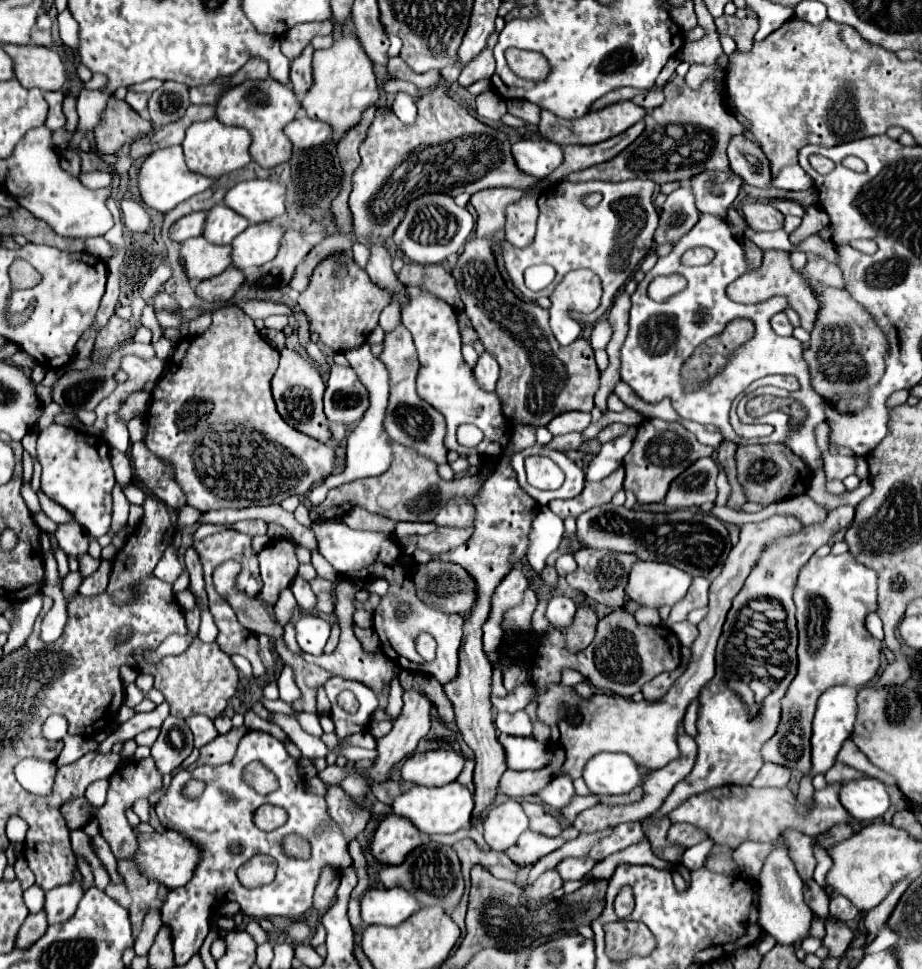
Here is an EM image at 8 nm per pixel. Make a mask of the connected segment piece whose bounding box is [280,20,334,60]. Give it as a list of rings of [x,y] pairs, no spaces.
[[[332,20],[326,22],[308,22],[308,24],[296,24],[294,28],[290,28],[290,32],[286,32],[280,38],[280,46],[286,58],[294,60],[308,44],[314,36],[318,34],[332,34],[334,24]]]

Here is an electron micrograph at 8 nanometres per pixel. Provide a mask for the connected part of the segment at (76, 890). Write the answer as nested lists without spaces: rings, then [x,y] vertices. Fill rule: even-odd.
[[[70,882],[48,890],[44,904],[44,910],[48,914],[48,924],[58,924],[72,918],[82,894],[84,894],[84,886],[80,882]]]

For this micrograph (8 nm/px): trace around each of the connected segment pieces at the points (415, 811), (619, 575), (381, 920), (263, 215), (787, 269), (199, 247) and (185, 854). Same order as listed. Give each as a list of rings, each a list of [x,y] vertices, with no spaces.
[[[450,782],[438,788],[412,786],[408,792],[396,796],[392,802],[392,810],[396,814],[406,816],[424,834],[452,834],[458,832],[460,828],[466,828],[470,824],[472,808],[474,808],[474,796],[460,782]]]
[[[580,548],[574,552],[578,562],[578,570],[568,574],[566,580],[572,588],[584,592],[588,598],[608,606],[608,608],[622,608],[626,604],[626,584],[632,564],[638,560],[634,554],[618,554],[610,550],[594,550],[594,548]]]
[[[374,888],[362,898],[362,922],[366,926],[398,926],[418,912],[418,908],[422,908],[422,904],[418,904],[418,900],[404,888]]]
[[[246,180],[228,190],[224,204],[250,220],[250,224],[268,222],[284,214],[286,186],[276,180]]]
[[[766,250],[764,258],[762,258],[762,266],[744,274],[742,278],[734,280],[726,294],[734,300],[734,302],[742,302],[742,304],[756,304],[762,300],[768,300],[770,296],[776,294],[784,294],[792,308],[800,314],[802,320],[802,328],[812,332],[814,330],[814,320],[818,320],[818,308],[820,308],[820,300],[818,300],[818,292],[814,292],[810,278],[802,272],[802,270],[794,270],[792,260],[790,260],[790,252],[784,250]]]
[[[204,236],[182,242],[180,258],[190,280],[208,280],[232,266],[232,246],[210,244]]]
[[[166,830],[162,834],[154,832],[154,834],[138,834],[138,852],[134,856],[134,860],[138,862],[140,870],[158,880],[160,884],[168,886],[168,888],[178,888],[190,882],[190,876],[194,876],[194,868],[198,866],[198,862],[202,860],[202,852],[198,850],[198,846],[194,842],[190,842],[190,838],[186,838],[186,834],[176,832],[176,830]]]

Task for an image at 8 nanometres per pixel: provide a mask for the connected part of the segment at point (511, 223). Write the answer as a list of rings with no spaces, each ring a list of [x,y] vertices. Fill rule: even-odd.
[[[534,188],[526,198],[506,208],[506,240],[510,244],[526,248],[534,240],[539,216],[537,199],[538,188]]]

